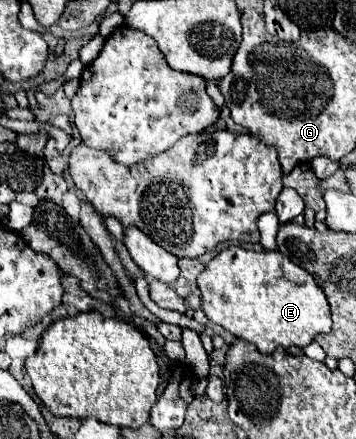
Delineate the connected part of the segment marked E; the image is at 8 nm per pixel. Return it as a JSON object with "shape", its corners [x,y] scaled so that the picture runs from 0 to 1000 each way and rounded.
{"shape":[[[643,560],[576,606],[553,651],[581,724],[666,770],[716,784],[733,806],[761,806],[784,784],[851,793],[890,761],[930,752],[924,688],[896,647],[778,569],[711,574]]]}

